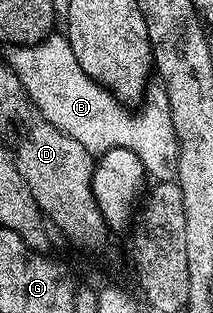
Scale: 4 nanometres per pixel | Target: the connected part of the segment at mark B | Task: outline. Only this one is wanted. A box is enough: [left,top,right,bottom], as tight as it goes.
[20,35,128,155]

